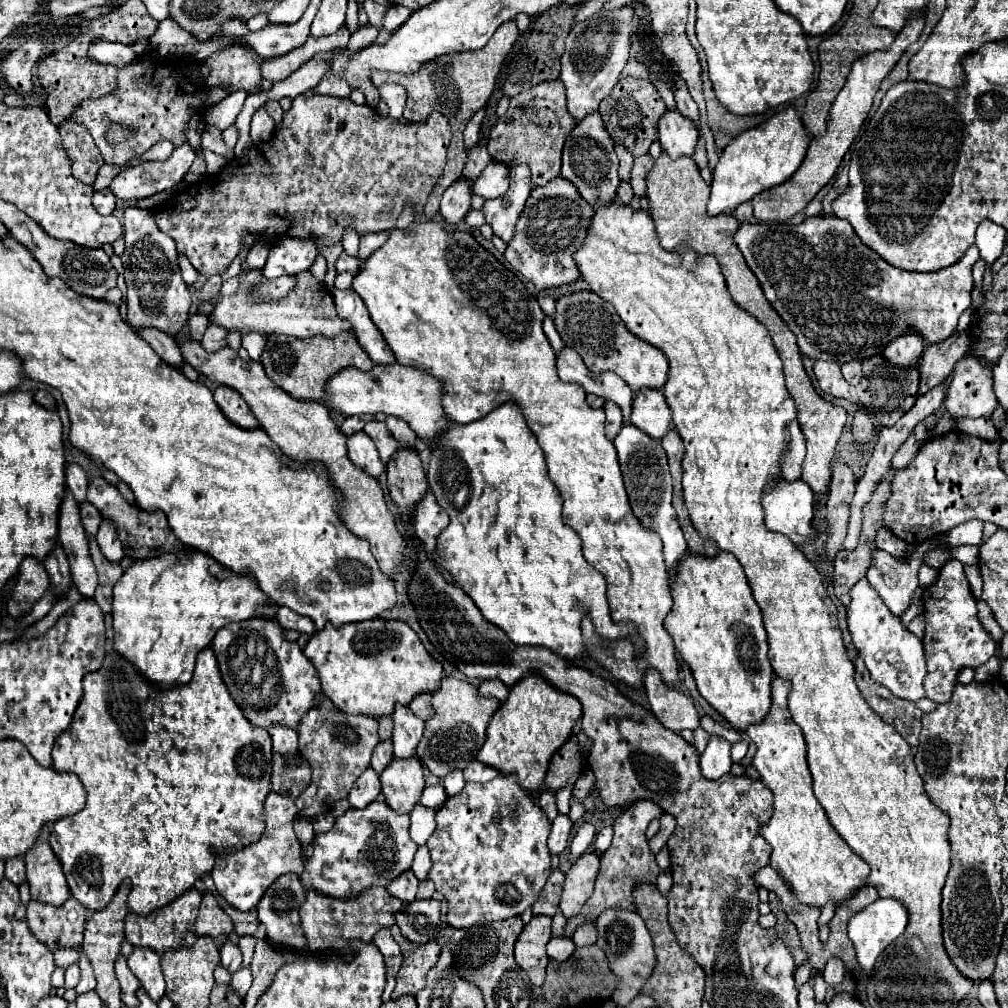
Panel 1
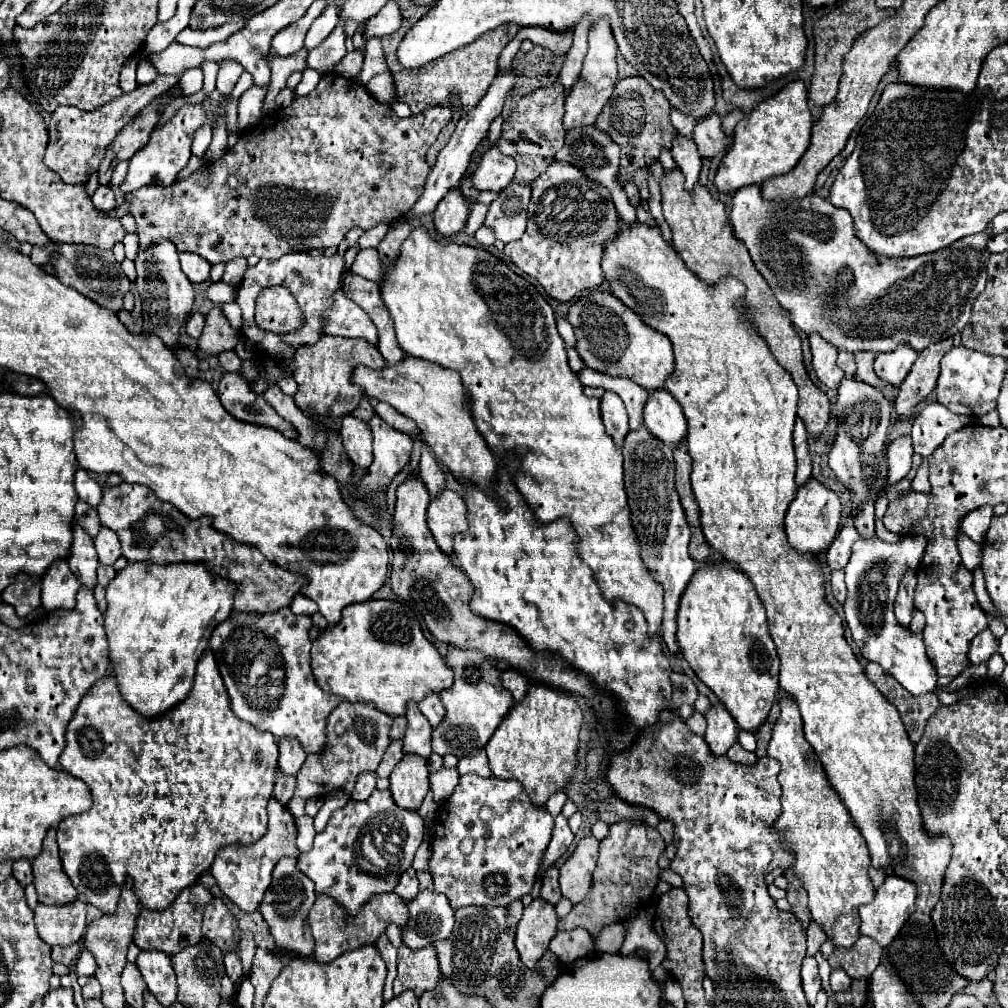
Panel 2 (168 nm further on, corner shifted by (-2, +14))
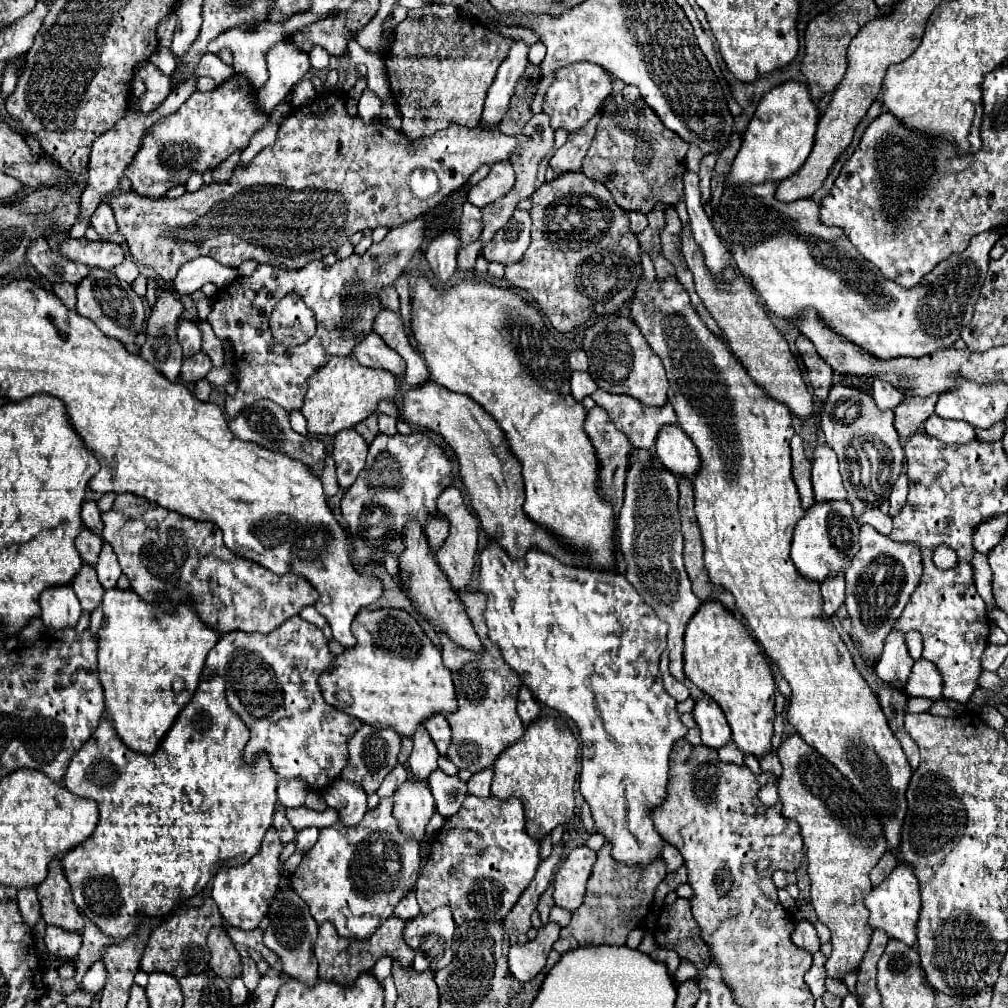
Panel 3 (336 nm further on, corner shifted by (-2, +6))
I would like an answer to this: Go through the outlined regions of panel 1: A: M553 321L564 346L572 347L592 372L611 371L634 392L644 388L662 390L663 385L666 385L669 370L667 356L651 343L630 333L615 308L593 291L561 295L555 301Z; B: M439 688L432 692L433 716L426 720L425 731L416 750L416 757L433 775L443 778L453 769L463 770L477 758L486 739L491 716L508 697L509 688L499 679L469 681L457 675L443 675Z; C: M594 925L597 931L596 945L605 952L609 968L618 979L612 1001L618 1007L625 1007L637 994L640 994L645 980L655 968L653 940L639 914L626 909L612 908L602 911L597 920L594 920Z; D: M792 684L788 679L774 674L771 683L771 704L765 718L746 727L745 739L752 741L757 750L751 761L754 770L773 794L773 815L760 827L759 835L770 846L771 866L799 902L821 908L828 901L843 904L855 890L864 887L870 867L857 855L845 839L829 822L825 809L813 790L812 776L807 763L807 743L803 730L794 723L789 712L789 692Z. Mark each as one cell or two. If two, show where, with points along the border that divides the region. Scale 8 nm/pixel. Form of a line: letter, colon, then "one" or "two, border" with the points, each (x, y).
A: one
B: two, border (475, 681), (474, 683), (479, 693), (487, 697), (493, 696), (500, 702)
C: one
D: one

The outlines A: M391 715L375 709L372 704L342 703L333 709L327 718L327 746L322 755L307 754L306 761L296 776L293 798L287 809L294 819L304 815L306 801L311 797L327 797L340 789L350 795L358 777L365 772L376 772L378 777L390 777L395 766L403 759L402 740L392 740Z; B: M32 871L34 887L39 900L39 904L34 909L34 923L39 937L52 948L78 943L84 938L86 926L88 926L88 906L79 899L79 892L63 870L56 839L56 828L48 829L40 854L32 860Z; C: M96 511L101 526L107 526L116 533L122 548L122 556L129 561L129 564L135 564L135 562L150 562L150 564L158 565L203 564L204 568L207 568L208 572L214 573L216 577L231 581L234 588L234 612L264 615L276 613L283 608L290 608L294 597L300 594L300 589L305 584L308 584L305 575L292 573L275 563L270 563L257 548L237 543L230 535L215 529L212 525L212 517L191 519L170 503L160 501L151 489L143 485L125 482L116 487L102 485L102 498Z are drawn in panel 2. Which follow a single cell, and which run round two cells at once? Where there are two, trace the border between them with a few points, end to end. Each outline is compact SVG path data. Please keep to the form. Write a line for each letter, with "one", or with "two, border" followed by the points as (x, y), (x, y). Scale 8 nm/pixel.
A: two, border (391, 739), (386, 746), (376, 772)
B: two, border (78, 898), (67, 904), (49, 905), (42, 902), (39, 903)
C: one

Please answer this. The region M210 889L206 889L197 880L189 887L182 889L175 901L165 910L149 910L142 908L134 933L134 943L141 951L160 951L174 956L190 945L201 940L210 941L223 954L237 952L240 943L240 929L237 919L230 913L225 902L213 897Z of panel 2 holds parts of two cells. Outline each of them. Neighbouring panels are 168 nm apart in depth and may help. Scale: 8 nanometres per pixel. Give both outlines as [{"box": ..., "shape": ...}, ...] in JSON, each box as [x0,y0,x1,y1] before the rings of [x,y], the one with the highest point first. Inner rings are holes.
[{"box":[134,880,212,956],"shape":[[[197,880],[189,887],[182,889],[175,901],[165,910],[149,910],[142,908],[134,933],[134,943],[141,951],[160,951],[174,956],[190,945],[196,945],[203,938],[202,920],[205,908],[212,899],[210,889],[206,889]]]},{"box":[202,897,241,954],"shape":[[[214,897],[205,908],[202,932],[204,940],[216,945],[223,954],[237,952],[241,931],[237,919],[219,897]]]}]

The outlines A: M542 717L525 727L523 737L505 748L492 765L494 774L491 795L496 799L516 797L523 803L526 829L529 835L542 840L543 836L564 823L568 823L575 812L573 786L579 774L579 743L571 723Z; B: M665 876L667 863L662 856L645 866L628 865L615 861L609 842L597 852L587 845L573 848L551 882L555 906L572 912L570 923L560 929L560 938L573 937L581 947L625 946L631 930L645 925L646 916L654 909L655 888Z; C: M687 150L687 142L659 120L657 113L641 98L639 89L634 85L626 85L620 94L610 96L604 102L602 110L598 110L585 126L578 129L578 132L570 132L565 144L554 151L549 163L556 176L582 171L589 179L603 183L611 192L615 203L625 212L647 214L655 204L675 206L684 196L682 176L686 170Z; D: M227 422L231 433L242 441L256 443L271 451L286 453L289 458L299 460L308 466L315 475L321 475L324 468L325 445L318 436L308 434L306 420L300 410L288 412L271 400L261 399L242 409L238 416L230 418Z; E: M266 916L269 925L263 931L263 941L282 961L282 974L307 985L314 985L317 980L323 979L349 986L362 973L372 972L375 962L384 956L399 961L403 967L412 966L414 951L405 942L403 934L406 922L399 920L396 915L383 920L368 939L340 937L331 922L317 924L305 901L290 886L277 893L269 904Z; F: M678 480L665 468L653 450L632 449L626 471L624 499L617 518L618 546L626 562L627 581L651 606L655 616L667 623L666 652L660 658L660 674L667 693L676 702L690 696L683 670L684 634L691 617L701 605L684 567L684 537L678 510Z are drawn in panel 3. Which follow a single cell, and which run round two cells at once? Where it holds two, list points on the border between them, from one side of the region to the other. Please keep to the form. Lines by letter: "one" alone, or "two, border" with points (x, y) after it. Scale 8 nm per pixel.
A: one
B: two, border (597, 852), (596, 860), (586, 882), (586, 890), (581, 904), (572, 912)
C: two, border (602, 110), (596, 125), (595, 134), (581, 160), (582, 170)
D: two, border (288, 412), (290, 426), (297, 432), (307, 434)
E: two, border (319, 924), (312, 947), (317, 961), (318, 979)
F: two, border (667, 651), (668, 670), (673, 676), (683, 682)

